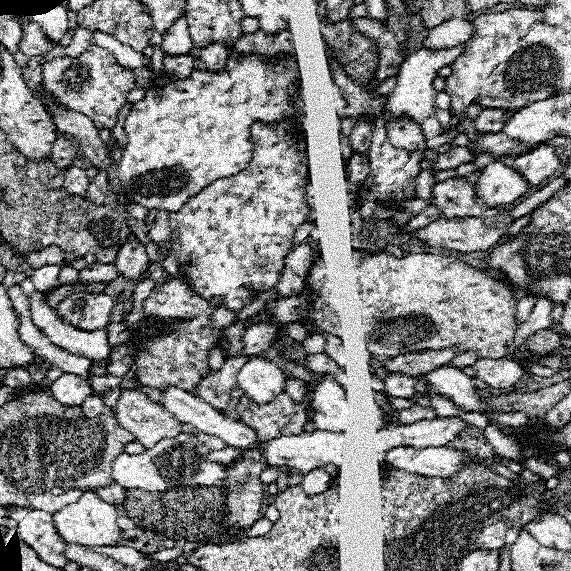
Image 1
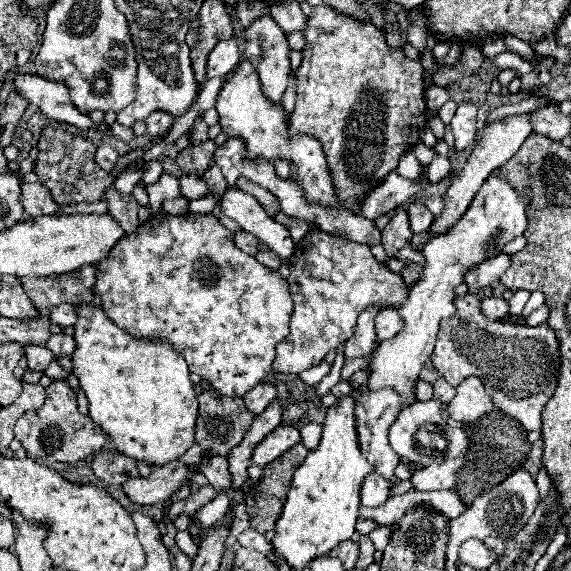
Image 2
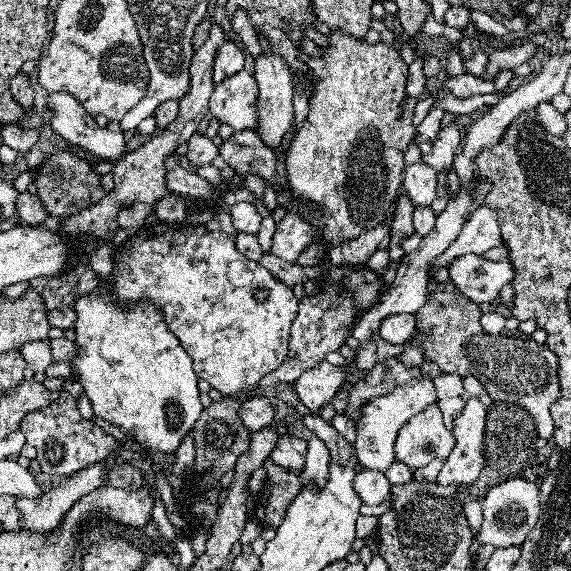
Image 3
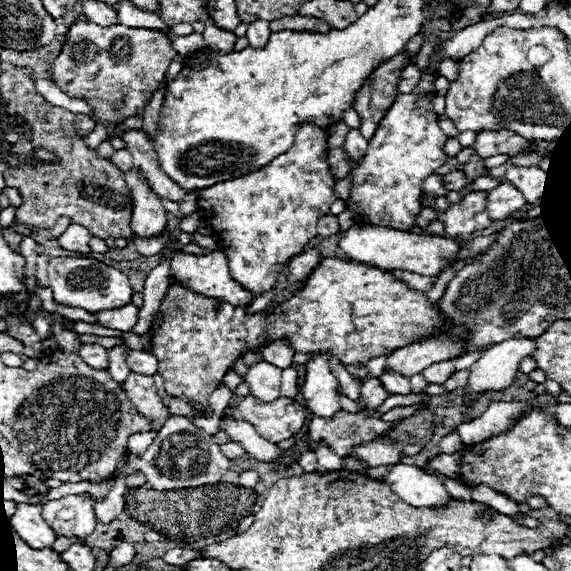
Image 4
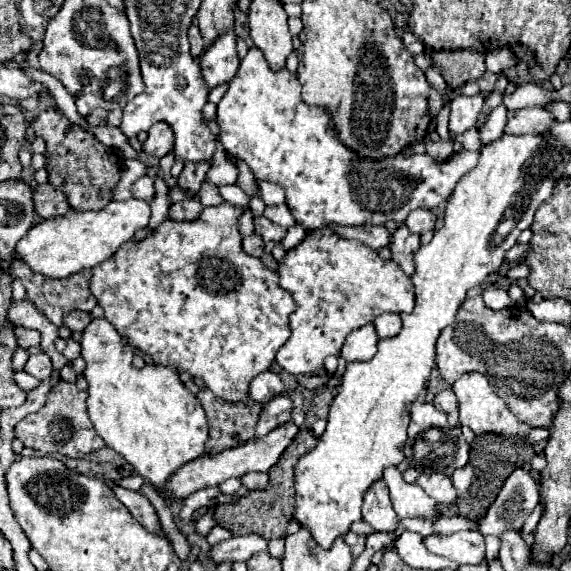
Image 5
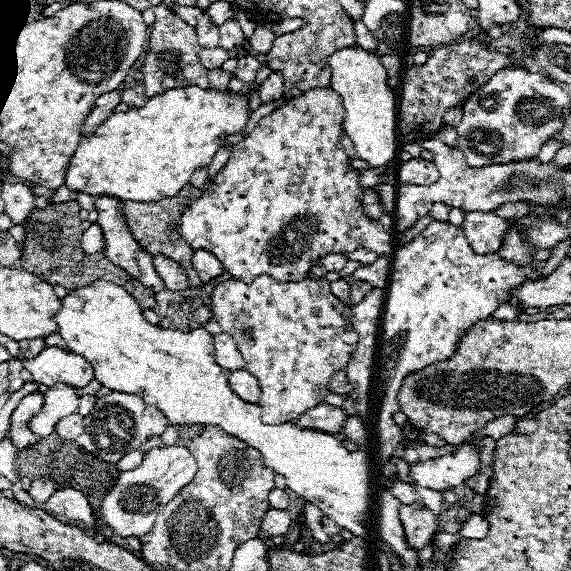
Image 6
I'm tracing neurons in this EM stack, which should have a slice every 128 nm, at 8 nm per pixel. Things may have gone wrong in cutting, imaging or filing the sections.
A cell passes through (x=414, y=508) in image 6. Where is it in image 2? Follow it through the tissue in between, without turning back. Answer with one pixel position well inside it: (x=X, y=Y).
(x=549, y=121)

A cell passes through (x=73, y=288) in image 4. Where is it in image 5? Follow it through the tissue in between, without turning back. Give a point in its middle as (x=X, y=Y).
(x=260, y=455)

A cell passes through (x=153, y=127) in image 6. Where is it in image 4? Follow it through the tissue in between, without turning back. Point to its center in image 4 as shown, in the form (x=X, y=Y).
(x=225, y=116)

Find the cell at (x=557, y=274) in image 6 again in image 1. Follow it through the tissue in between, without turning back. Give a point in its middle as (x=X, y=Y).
(x=464, y=235)

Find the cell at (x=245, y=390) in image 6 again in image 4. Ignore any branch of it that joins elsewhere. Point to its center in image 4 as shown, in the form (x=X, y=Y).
(x=263, y=379)

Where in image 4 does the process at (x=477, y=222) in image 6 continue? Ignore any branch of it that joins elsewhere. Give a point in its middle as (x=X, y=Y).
(x=533, y=184)

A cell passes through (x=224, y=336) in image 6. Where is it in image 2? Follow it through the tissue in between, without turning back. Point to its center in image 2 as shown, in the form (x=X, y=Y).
(x=364, y=341)

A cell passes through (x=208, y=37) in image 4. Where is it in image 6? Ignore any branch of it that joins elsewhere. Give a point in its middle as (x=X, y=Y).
(x=246, y=66)

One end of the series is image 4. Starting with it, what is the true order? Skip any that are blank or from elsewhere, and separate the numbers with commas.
4, 1, 3, 2, 5, 6

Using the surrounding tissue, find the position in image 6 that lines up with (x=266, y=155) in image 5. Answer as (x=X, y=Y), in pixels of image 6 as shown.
(x=402, y=275)

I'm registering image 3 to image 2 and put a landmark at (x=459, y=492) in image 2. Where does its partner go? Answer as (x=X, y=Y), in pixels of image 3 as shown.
(x=468, y=500)

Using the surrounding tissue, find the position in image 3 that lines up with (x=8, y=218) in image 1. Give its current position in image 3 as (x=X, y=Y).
(x=185, y=548)

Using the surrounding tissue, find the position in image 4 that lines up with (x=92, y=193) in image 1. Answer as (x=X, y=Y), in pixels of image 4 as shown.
(x=111, y=170)

